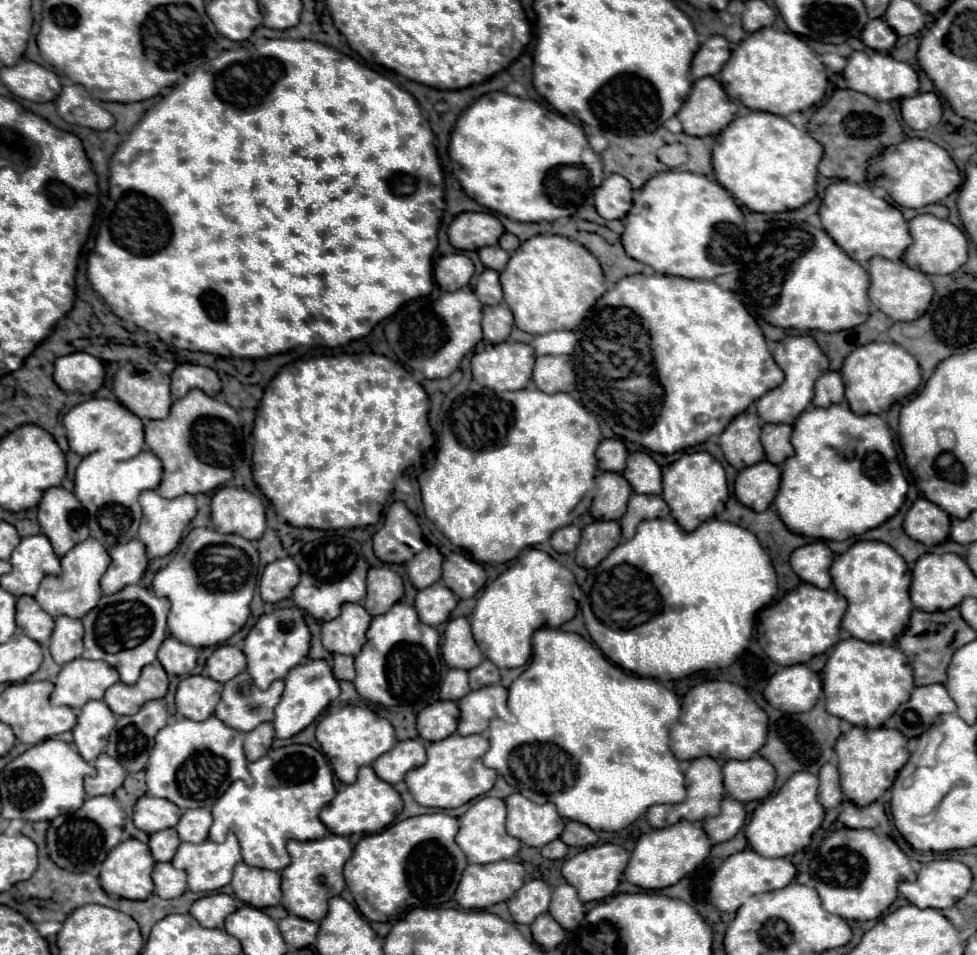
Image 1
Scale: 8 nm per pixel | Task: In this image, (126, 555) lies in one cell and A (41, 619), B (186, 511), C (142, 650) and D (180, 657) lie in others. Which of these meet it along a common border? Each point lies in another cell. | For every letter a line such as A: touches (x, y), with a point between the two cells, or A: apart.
A: apart
B: touches (144, 546)
C: touches (122, 588)
D: apart

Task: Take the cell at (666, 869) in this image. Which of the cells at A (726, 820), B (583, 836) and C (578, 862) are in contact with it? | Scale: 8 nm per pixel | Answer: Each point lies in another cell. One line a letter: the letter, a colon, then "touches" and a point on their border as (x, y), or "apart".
A: touches (706, 834)
B: apart
C: touches (626, 864)

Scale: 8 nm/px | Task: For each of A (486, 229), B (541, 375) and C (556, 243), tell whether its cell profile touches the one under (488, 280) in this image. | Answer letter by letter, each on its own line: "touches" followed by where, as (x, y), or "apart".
A: apart
B: apart
C: touches (501, 287)

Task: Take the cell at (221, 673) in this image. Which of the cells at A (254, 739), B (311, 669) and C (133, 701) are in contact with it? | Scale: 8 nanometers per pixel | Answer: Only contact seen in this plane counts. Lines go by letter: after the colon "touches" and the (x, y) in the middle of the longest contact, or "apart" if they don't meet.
A: apart
B: apart
C: apart

